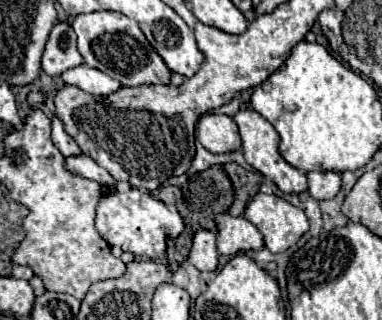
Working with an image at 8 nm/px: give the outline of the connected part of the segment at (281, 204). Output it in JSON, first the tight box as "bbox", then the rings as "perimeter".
{"bbox":[244,192,308,252],"perimeter":[[[262,192],[248,202],[244,218],[262,232],[270,252],[286,252],[308,232],[308,218],[300,208],[280,196],[268,196]]]}

